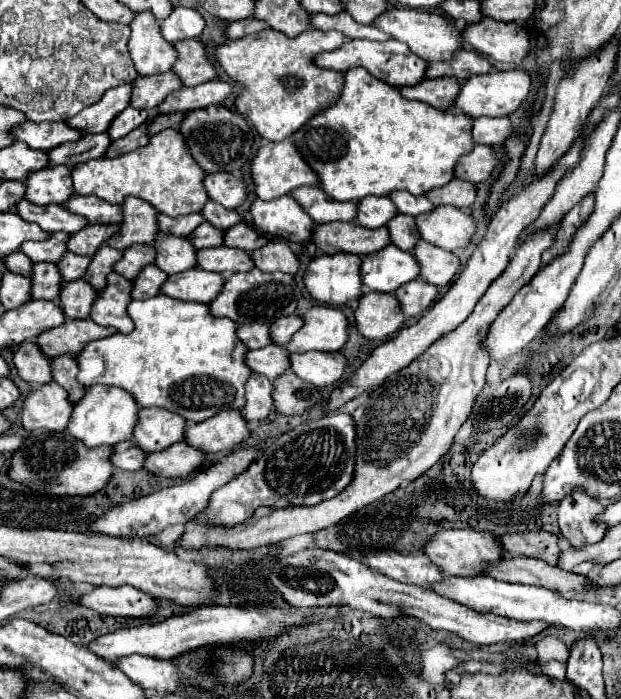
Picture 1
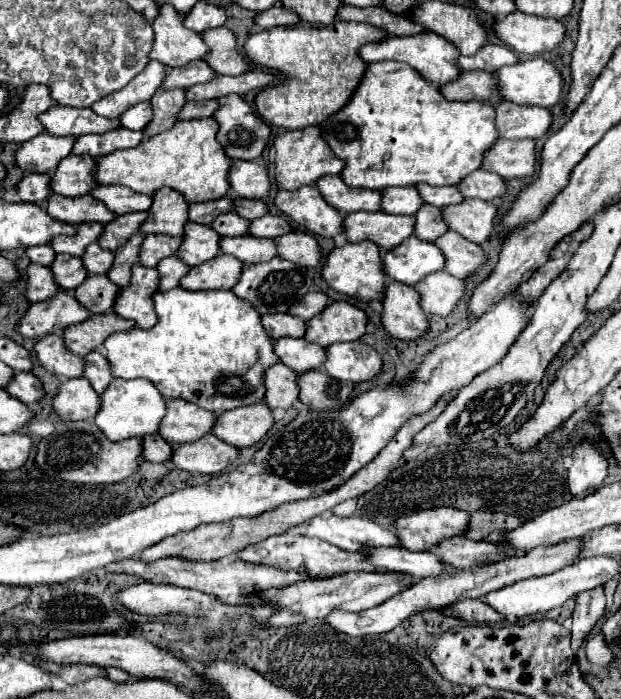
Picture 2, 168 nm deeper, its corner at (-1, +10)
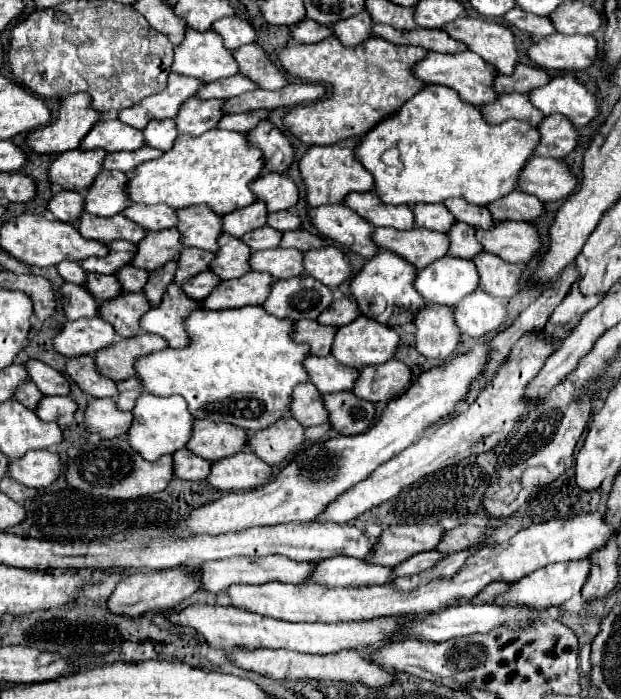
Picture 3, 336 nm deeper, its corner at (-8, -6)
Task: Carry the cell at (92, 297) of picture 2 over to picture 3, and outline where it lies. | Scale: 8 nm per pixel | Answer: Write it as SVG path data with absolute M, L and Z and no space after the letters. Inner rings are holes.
M124 292L114 300L100 304L100 318L108 324L114 324L114 330L120 338L130 338L140 334L138 320L146 310L150 310L150 304L144 294Z

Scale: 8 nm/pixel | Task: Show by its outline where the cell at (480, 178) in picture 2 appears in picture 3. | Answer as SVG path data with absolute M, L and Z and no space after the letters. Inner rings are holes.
M514 190L502 200L494 200L486 204L494 220L524 220L530 222L542 214L542 202L522 190Z

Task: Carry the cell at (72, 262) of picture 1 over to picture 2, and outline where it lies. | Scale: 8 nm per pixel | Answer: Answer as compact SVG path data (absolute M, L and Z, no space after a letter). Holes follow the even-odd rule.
M91 244L83 254L83 264L89 274L107 274L115 260L115 252L99 248L99 244Z

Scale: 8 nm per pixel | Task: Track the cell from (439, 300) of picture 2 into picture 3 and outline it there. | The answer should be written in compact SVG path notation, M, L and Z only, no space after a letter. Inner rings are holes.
M482 290L464 296L452 306L452 314L460 332L472 338L482 338L488 332L496 332L506 320L506 310L502 304Z

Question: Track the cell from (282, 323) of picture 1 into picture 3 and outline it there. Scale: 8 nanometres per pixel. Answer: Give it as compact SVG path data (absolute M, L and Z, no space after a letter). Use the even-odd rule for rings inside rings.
M344 296L340 300L334 300L330 308L326 308L316 320L324 326L344 326L344 324L350 324L358 316L360 316L358 306L356 304L352 306L352 298Z

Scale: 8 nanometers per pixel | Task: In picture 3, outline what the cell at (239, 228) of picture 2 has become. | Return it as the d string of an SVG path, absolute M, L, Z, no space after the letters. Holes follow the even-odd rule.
M262 226L254 232L246 232L240 240L250 248L250 250L268 250L268 248L278 248L282 234L270 226Z

